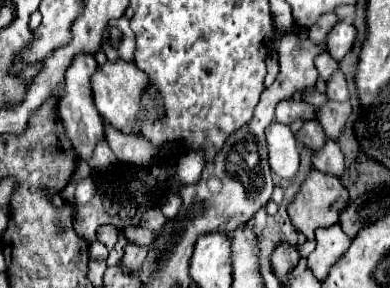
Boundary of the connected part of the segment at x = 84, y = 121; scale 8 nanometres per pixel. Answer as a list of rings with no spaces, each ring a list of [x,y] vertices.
[[[78,55],[72,65],[66,71],[66,93],[60,101],[60,121],[66,127],[66,135],[78,155],[78,159],[88,161],[94,153],[94,147],[98,145],[98,141],[104,141],[104,121],[98,115],[96,107],[94,107],[94,99],[92,99],[92,89],[90,89],[90,77],[96,73],[98,63],[92,55]]]

